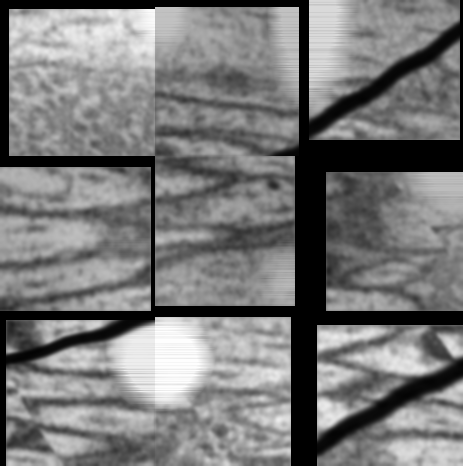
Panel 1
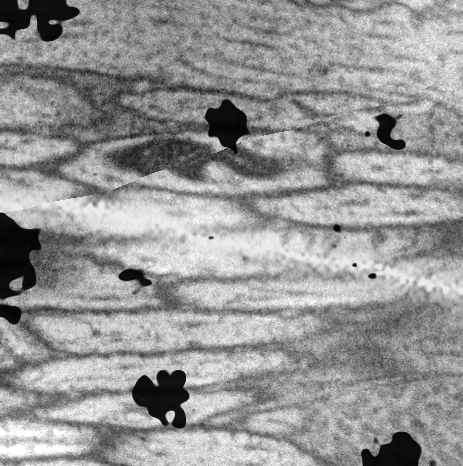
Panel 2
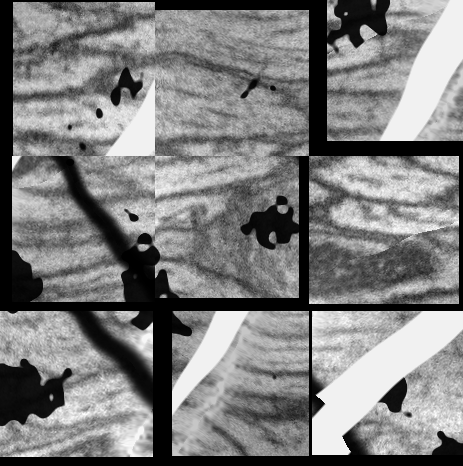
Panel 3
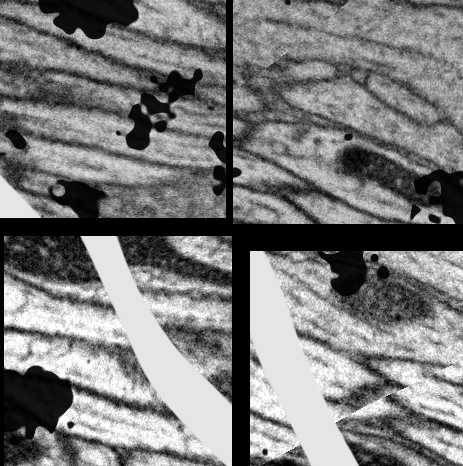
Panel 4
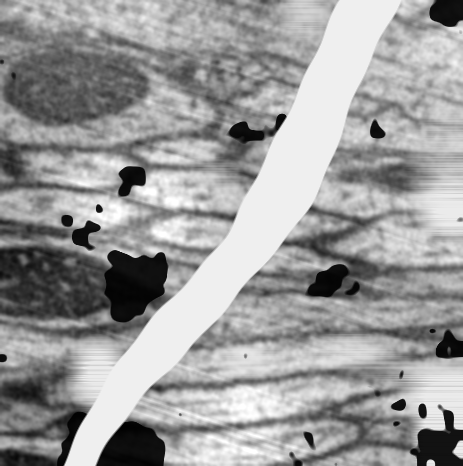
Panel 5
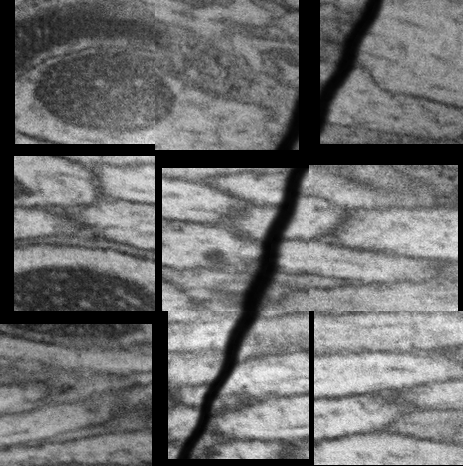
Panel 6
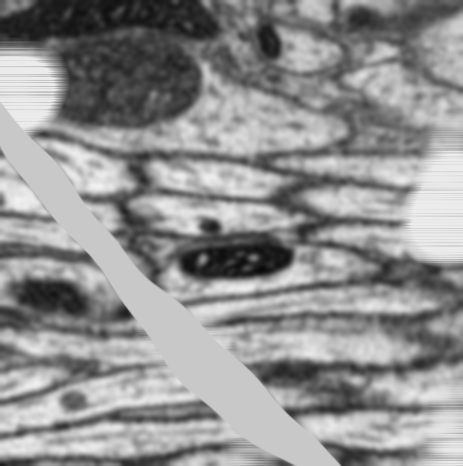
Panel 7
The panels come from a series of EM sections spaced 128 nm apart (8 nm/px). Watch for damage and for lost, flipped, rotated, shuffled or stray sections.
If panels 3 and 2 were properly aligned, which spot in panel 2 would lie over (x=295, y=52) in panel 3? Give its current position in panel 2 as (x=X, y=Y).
(x=136, y=44)

